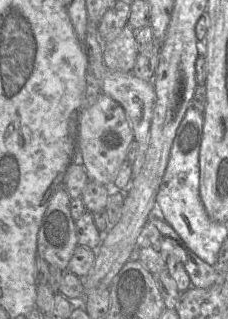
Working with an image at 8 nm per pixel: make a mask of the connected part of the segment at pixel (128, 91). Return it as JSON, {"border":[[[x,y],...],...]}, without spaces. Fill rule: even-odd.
{"border":[[[106,71],[102,91],[122,106],[139,146],[147,144],[156,101],[152,82],[141,80],[132,73]]]}

